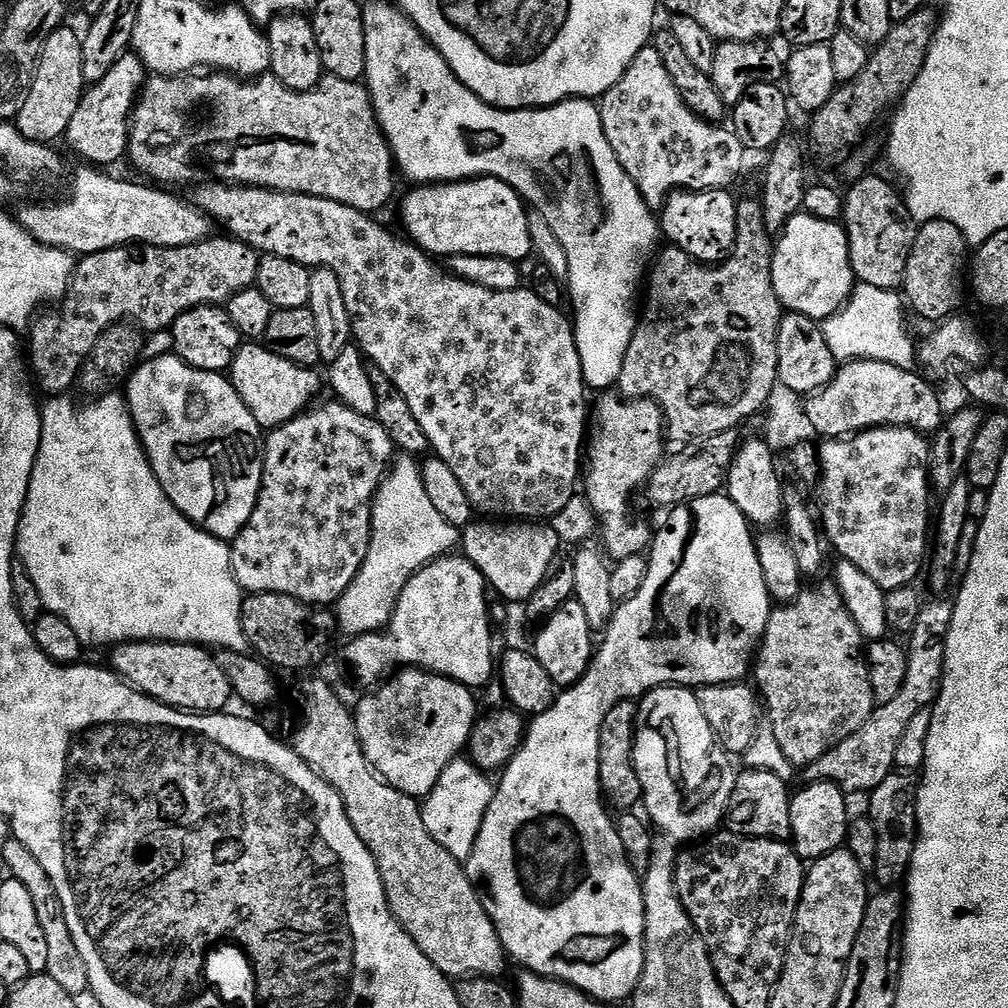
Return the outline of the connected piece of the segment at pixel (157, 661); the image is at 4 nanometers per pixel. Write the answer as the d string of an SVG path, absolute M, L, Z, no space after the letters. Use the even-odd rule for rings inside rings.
M137 640L135 644L117 644L111 649L110 667L133 688L151 700L171 708L197 714L220 714L228 703L233 703L234 693L230 678L222 674L215 655L199 644L165 644L158 640Z

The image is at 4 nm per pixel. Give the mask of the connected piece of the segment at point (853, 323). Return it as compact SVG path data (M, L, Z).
M857 283L846 303L823 321L826 346L830 346L830 354L834 354L837 362L877 360L890 366L911 369L912 363L917 363L918 348L914 342L912 345L912 336L904 321L904 310L906 311L906 304L899 291Z

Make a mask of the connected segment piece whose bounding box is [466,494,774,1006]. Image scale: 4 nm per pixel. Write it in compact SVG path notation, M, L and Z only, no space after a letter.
M717 494L714 496L703 496L702 498L694 498L688 501L686 504L677 504L675 508L671 509L667 513L668 516L664 520L664 525L661 526L660 532L655 533L654 539L650 545L650 555L648 556L648 573L646 574L646 582L642 582L642 590L638 590L638 594L634 594L634 598L623 601L617 607L615 614L612 615L612 620L608 623L608 627L604 629L602 633L602 639L599 641L598 647L595 649L592 665L586 670L586 674L581 680L572 685L570 688L565 688L556 697L556 703L554 710L550 712L543 712L537 716L531 717L530 723L527 725L526 731L523 736L523 740L520 744L520 748L517 749L511 761L509 761L506 768L503 769L502 777L494 788L494 795L490 806L486 810L486 818L482 822L482 830L478 834L478 838L474 842L474 850L470 854L470 858L466 862L466 871L470 882L476 888L476 893L480 896L482 906L486 910L486 914L494 922L496 927L496 933L498 938L502 942L505 953L509 957L512 956L521 965L521 969L529 972L536 973L537 976L548 976L552 980L561 980L564 984L574 986L580 992L585 992L587 996L592 997L594 1000L599 1000L601 1005L608 1006L608 1004L616 1004L619 1000L627 1001L629 997L635 993L636 988L640 984L642 978L642 970L644 969L644 889L642 887L641 877L636 876L635 871L628 865L627 855L623 852L622 841L619 838L618 830L614 823L613 817L608 817L609 809L606 807L606 801L603 796L600 795L600 775L598 774L598 750L600 749L600 731L602 730L602 721L606 719L606 714L610 714L610 710L618 702L623 700L636 700L637 698L643 698L648 695L649 692L654 691L655 688L662 688L665 686L687 686L693 690L705 685L705 684L735 684L745 679L744 675L749 675L750 669L754 664L754 657L760 647L760 642L764 638L764 631L766 630L766 622L770 618L774 607L774 601L771 596L768 595L766 590L766 578L762 578L762 565L758 563L758 554L756 553L756 542L754 539L753 529L750 527L748 519L742 514L742 510L738 510L738 506L734 506L734 502L726 494Z

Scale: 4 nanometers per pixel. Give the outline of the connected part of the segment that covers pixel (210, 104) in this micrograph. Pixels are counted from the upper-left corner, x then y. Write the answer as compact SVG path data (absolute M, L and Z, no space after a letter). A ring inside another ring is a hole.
M223 70L183 76L153 75L132 110L127 159L132 160L138 171L145 172L149 181L172 186L168 184L201 179L200 156L212 163L212 172L216 175L213 177L217 181L243 184L246 188L269 188L272 192L301 192L307 196L330 198L369 214L380 214L376 212L391 202L398 181L392 147L376 120L372 95L367 87L355 80L329 75L325 75L314 90L305 92L282 86L282 82L271 74L248 79Z

